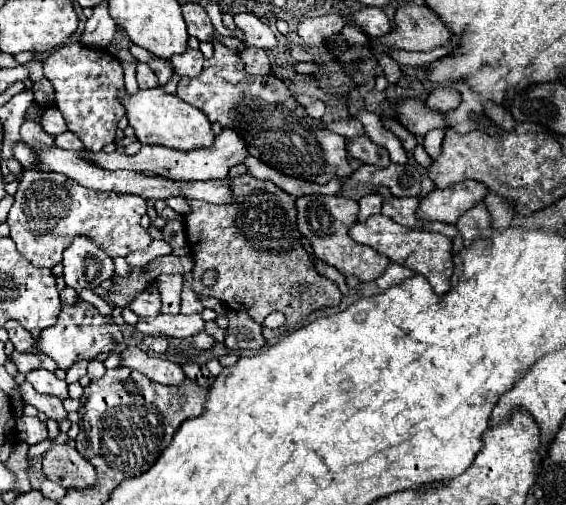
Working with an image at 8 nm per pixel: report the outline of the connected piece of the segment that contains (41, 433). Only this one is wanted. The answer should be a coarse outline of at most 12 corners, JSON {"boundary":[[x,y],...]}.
{"boundary":[[22,416],[16,428],[28,446],[48,438],[46,424]]}

